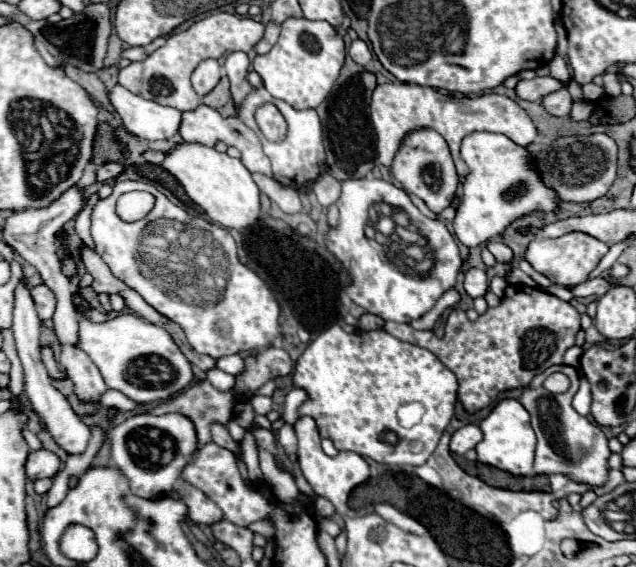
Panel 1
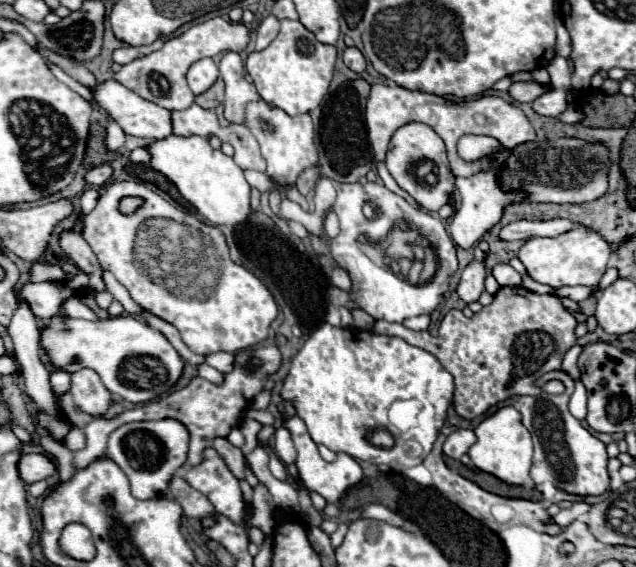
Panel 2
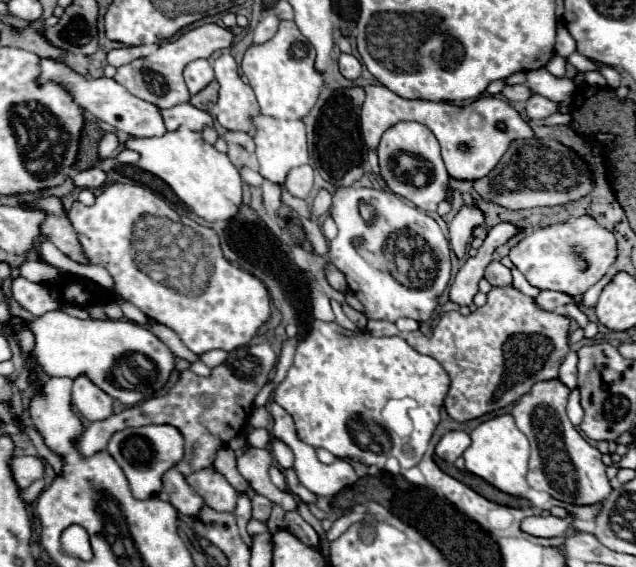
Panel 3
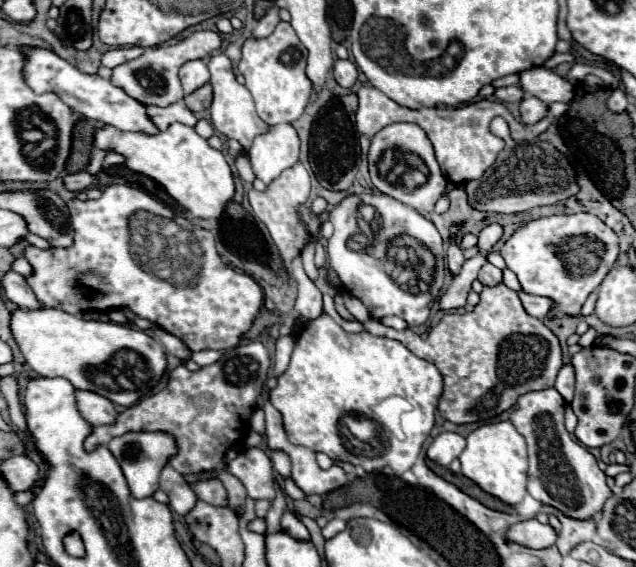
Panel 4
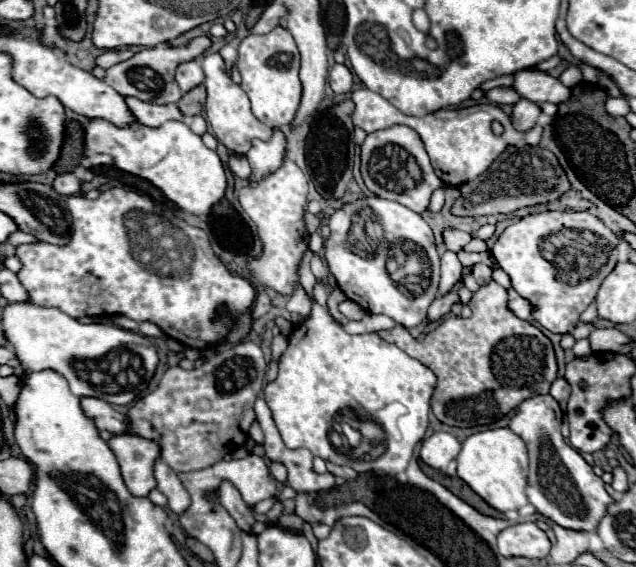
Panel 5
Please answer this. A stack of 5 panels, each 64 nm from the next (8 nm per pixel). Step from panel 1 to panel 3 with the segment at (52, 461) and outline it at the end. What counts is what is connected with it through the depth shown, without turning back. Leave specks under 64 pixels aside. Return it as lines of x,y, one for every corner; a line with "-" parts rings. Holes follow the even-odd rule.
18,456
10,460
10,472
20,490
28,488
34,480
44,476
44,464
42,460
34,456

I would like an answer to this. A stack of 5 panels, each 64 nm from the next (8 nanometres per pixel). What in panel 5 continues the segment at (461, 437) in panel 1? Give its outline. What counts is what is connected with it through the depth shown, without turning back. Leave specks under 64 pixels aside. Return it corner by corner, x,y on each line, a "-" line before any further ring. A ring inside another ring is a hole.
434,432
432,436
422,440
420,460
424,464
428,464
430,468
444,472
448,462
458,456
460,446
462,444
452,434
448,434
448,432

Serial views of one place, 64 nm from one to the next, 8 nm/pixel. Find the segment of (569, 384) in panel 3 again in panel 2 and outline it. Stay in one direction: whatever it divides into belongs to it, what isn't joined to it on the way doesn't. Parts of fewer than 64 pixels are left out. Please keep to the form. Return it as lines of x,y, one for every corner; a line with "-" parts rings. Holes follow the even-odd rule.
572,346
570,350
568,350
568,354
564,356
564,360
562,360
562,372
566,372
572,380
578,380
580,378
580,370
578,370
578,366
576,366
576,360
578,360
578,354
580,354
580,346

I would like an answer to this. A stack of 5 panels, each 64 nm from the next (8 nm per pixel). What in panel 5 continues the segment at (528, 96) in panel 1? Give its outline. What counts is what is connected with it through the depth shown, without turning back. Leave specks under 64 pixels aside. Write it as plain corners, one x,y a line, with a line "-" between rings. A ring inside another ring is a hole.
492,88
492,90
486,92
486,98
496,106
500,106
500,104
516,104
520,100
520,96
512,88

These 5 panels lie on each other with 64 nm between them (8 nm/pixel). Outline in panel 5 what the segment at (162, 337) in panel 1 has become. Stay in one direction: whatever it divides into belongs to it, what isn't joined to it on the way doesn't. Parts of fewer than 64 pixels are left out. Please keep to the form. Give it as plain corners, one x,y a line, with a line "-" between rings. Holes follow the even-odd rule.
32,302
8,304
4,308
4,314
2,314
2,332
8,340
8,344
14,348
20,362
28,370
38,372
38,370
52,368
52,370
60,372
68,380
70,392
78,398
92,396
92,398
106,400
108,404
118,404
118,406
130,404
132,400
136,400
136,396
152,380
154,370
158,366
158,352
152,346
150,338
146,338
138,332
118,328
114,324
98,324
98,322
80,324
78,320
66,316
64,312
60,312
56,308
42,308
42,306
36,306

